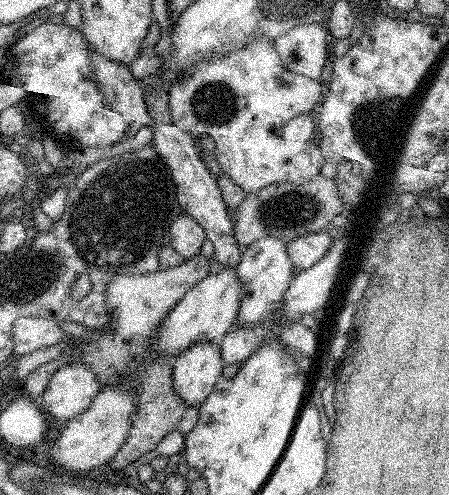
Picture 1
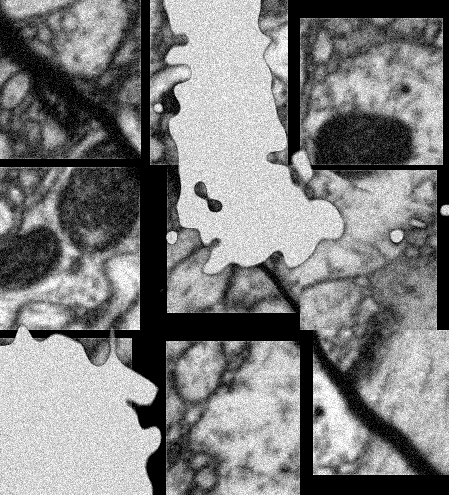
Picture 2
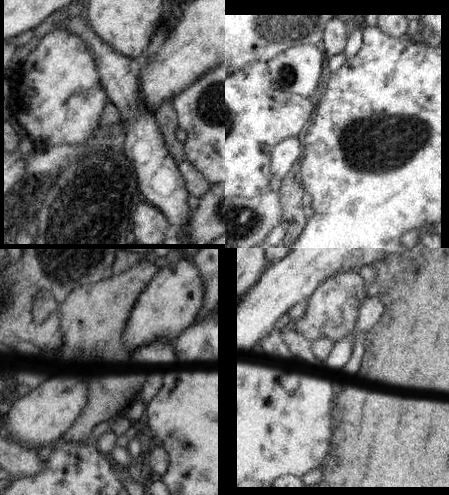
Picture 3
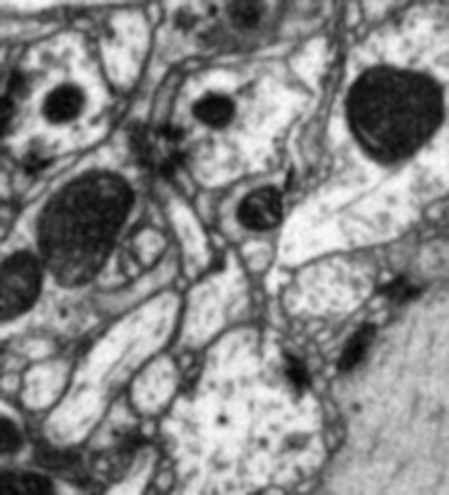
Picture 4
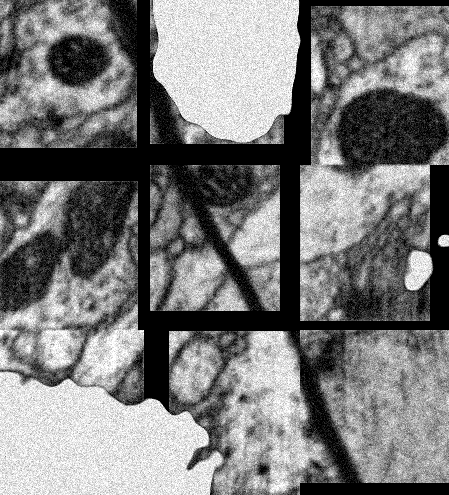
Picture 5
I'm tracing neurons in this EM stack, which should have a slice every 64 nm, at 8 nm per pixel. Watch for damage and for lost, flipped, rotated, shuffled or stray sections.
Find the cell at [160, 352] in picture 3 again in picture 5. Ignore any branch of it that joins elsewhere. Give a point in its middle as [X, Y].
[190, 379]

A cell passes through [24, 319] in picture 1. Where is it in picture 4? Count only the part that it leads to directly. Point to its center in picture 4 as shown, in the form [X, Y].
[36, 349]

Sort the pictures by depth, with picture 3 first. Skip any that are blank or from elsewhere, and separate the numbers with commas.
3, 1, 2, 4, 5

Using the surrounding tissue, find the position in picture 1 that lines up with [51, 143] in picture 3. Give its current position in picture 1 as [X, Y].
[74, 141]

